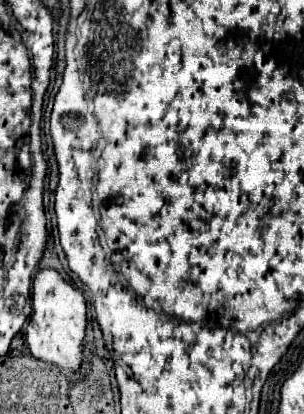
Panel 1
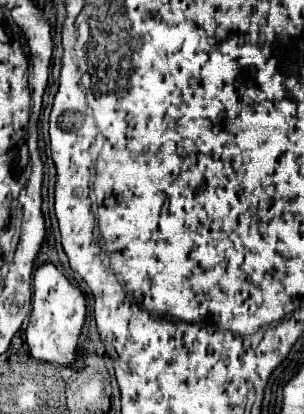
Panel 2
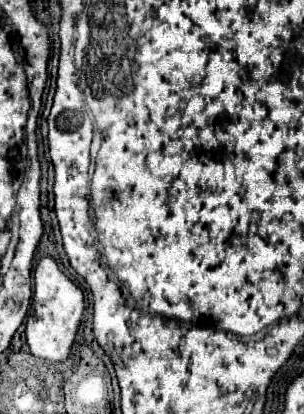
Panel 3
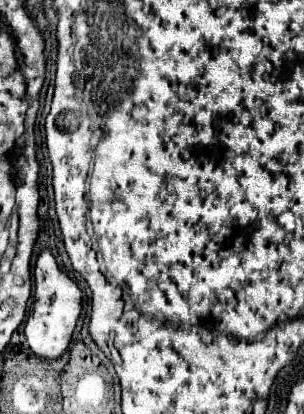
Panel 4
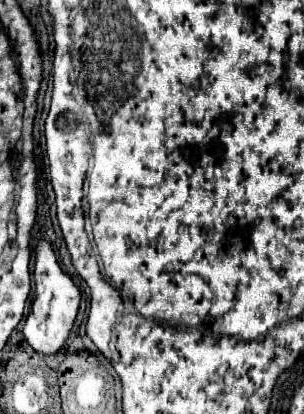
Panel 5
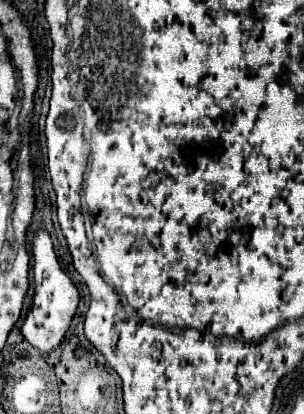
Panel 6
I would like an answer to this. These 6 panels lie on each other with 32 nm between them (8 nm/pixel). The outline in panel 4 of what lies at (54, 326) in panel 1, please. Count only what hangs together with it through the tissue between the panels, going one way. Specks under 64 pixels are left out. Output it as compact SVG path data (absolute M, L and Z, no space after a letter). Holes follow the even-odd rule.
M44 250L38 256L34 268L34 282L36 282L34 306L32 306L32 314L26 320L24 334L30 344L30 350L36 356L46 360L60 360L68 352L72 332L82 312L82 290L58 268L50 250Z

